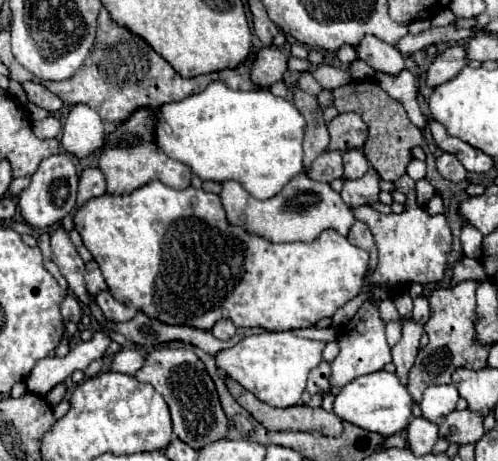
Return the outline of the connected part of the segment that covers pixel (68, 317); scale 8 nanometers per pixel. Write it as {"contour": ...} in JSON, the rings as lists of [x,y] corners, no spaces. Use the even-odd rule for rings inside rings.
{"contour":[[[76,297],[64,299],[64,303],[62,303],[62,317],[64,317],[64,321],[80,323],[80,319],[82,319],[82,307],[80,307],[80,301]]]}

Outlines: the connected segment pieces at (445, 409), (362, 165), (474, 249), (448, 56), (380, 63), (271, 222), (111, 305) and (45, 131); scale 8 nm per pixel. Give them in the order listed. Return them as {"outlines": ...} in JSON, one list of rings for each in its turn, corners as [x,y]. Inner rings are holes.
{"outlines":[[[[430,385],[424,391],[424,399],[420,403],[422,417],[440,425],[446,419],[446,415],[456,409],[458,399],[460,395],[454,385]]],[[[352,149],[352,151],[344,151],[344,179],[360,179],[368,173],[370,165],[362,153],[362,149]]],[[[464,221],[462,223],[460,241],[462,241],[462,247],[464,247],[466,257],[474,257],[474,259],[480,257],[480,239],[482,239],[482,233],[472,223],[466,223]]],[[[452,45],[442,51],[426,71],[426,85],[438,87],[450,79],[454,79],[460,69],[466,65],[466,51],[460,45]]],[[[364,35],[362,41],[358,43],[356,51],[358,51],[358,57],[362,61],[366,61],[370,67],[374,67],[376,71],[398,73],[404,69],[402,53],[396,47],[376,39],[374,35]]],[[[304,173],[296,175],[284,187],[282,193],[278,193],[266,201],[258,201],[258,199],[250,197],[242,189],[242,185],[236,181],[226,181],[222,185],[220,199],[222,199],[224,211],[226,211],[228,223],[240,225],[246,231],[250,231],[252,235],[264,237],[272,243],[294,243],[294,241],[310,243],[326,229],[334,229],[346,237],[350,227],[356,221],[350,207],[340,199],[340,193],[332,191],[328,183],[308,179]]],[[[102,291],[100,295],[96,295],[96,303],[98,303],[98,307],[104,311],[104,315],[110,321],[128,321],[128,319],[132,319],[138,313],[136,309],[116,301],[110,291]]],[[[46,117],[42,121],[36,121],[32,125],[32,131],[38,139],[58,139],[60,135],[60,129],[62,129],[62,123],[56,119],[56,117]]]]}

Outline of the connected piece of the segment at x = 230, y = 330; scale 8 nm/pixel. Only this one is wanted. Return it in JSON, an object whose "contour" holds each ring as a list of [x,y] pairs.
{"contour":[[[220,319],[210,331],[212,331],[212,335],[214,335],[216,339],[228,341],[228,339],[236,333],[236,327],[234,327],[234,323],[232,323],[230,319]]]}

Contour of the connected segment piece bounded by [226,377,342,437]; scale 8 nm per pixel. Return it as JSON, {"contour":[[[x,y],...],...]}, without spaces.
{"contour":[[[226,377],[226,385],[232,397],[268,431],[318,431],[328,437],[338,437],[342,433],[342,419],[338,419],[334,413],[324,411],[322,407],[310,409],[304,405],[292,405],[278,409],[262,403],[254,393],[246,391],[230,377]]]}

